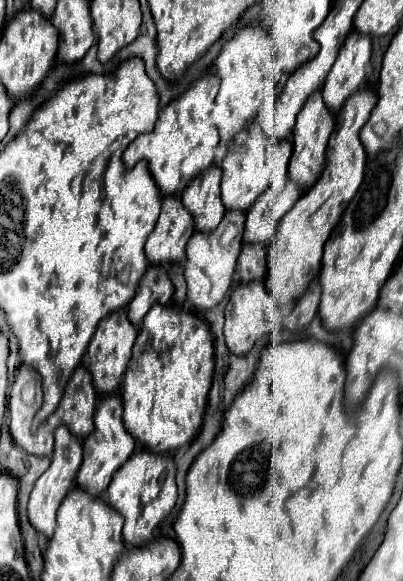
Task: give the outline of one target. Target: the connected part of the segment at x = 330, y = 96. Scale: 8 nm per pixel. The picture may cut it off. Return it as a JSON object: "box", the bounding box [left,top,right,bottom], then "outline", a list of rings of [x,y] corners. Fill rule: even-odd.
{"box":[322,32,372,112],"outline":[[[352,32],[344,42],[326,82],[322,96],[332,112],[338,112],[342,104],[352,96],[366,78],[366,66],[372,54],[372,38]]]}

